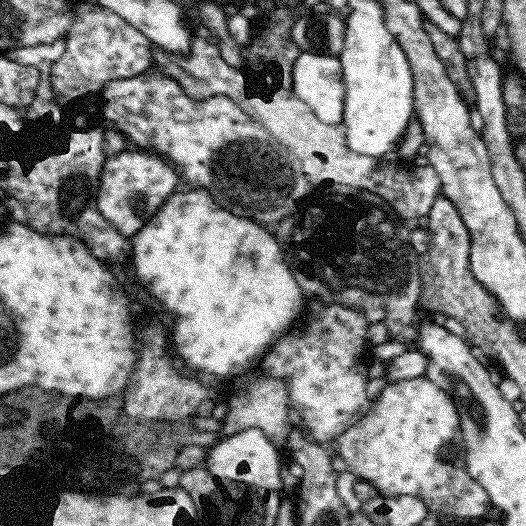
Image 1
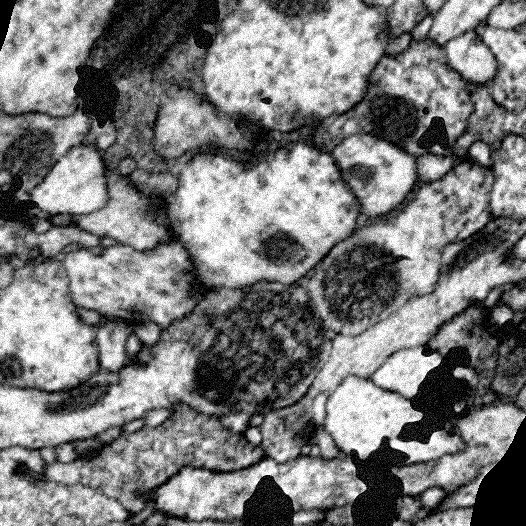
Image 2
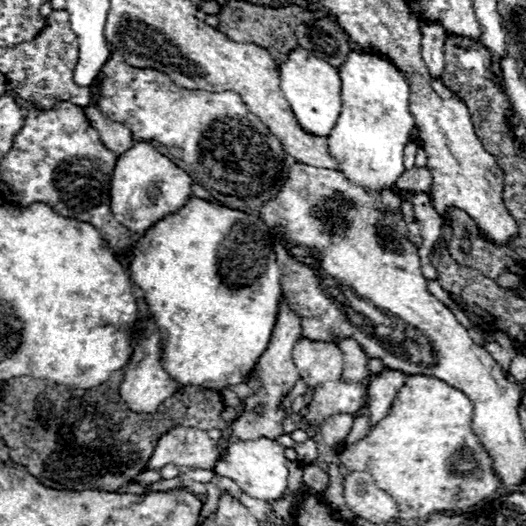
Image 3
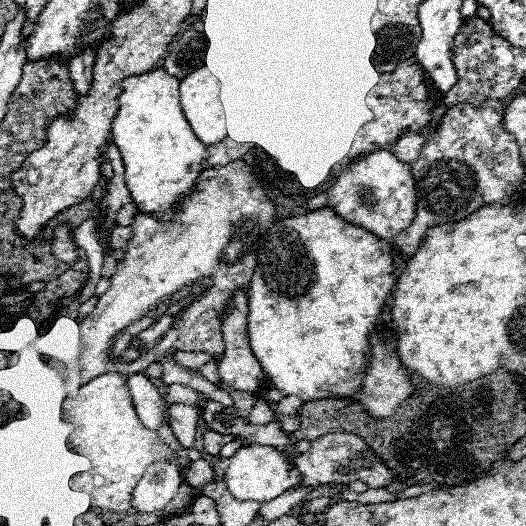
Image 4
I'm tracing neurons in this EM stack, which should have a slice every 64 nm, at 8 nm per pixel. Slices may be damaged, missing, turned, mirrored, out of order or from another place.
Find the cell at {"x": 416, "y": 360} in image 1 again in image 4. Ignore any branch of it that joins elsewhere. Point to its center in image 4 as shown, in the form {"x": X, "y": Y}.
{"x": 151, "y": 408}

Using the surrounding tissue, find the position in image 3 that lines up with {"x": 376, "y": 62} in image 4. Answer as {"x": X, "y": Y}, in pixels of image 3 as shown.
{"x": 148, "y": 54}

